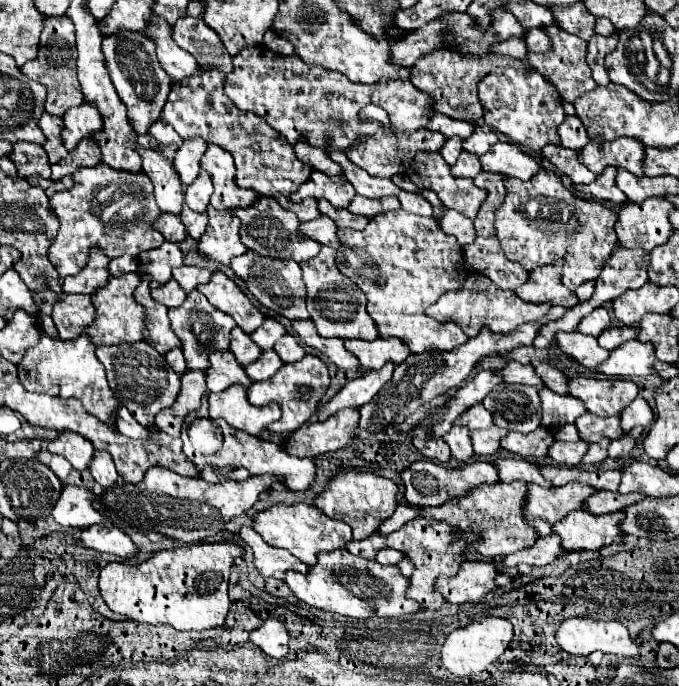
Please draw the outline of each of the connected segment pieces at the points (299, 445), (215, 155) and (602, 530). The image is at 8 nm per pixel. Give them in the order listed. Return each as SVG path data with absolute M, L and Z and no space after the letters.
M347 408L337 412L327 422L311 422L291 432L283 440L283 448L291 456L309 456L315 458L319 454L339 450L357 434L359 412L355 408Z
M209 144L201 168L211 176L215 192L211 194L211 206L215 210L235 210L235 208L249 208L259 194L251 190L243 190L235 184L235 166L231 154L227 154L217 144Z
M571 512L565 520L555 524L555 534L563 538L565 550L601 550L609 542L621 536L619 524L623 522L623 512L615 514L587 514Z

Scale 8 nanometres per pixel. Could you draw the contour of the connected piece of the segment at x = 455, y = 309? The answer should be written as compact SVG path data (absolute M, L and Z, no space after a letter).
M473 272L457 292L447 292L435 304L431 304L431 308L427 308L427 316L441 322L455 322L469 338L475 338L483 326L487 326L491 332L511 332L525 322L539 320L547 314L549 308L551 304L527 304L511 290L501 290L491 280L487 280L487 276L479 276L477 272Z

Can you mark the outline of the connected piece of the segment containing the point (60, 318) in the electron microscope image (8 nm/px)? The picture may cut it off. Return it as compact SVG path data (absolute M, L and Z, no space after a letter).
M65 294L53 308L51 318L55 322L61 340L75 340L81 336L95 316L91 296Z

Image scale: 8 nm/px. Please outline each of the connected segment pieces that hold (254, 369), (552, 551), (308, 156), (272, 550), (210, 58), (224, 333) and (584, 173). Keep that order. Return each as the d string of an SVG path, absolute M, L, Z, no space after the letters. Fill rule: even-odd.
M263 350L259 360L247 364L245 370L253 382L259 382L259 380L269 380L281 366L283 366L283 362L279 360L279 356L273 350Z
M551 534L551 536L543 536L535 542L535 546L527 548L527 550L519 550L507 558L503 558L503 562L507 566L519 566L519 564L529 564L529 566L547 566L553 560L557 560L565 550L561 548L561 540L559 536Z
M299 142L299 144L295 146L295 154L297 154L301 160L305 160L305 164L311 164L313 170L329 172L331 176L333 176L333 174L341 174L341 166L335 164L335 162L333 162L323 150L319 150L319 148L311 148L309 144L305 146L303 142Z
M247 526L241 528L241 538L253 548L255 568L259 570L259 574L281 580L285 576L285 572L289 572L289 570L297 570L301 574L309 572L307 564L303 564L301 560L291 556L287 550L267 544L253 528L247 528Z
M179 18L173 28L173 40L199 60L201 68L215 68L225 74L231 72L231 56L221 46L219 36L201 18Z
M193 290L187 294L187 300L179 308L169 308L169 318L171 318L173 332L183 342L187 370L203 370L207 366L207 352L229 348L229 334L231 328L235 326L235 320L225 312L219 312L215 306L211 306L201 292ZM187 346L193 350L187 350Z
M547 146L547 148L541 150L541 154L553 166L557 166L565 176L569 176L573 184L587 184L587 182L593 182L597 178L593 172L589 172L579 162L575 150L567 150L567 148L561 148L561 146Z

